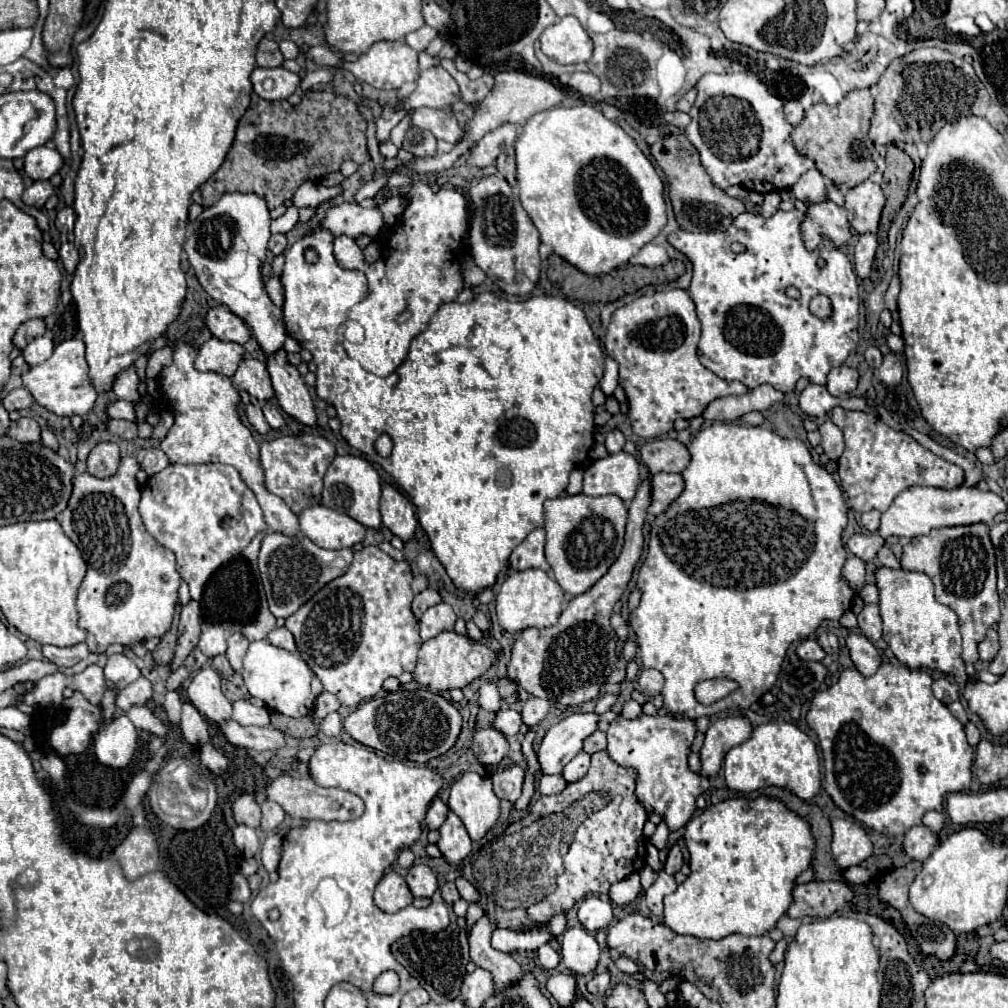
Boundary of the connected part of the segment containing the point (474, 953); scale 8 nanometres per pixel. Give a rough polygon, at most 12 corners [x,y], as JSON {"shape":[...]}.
{"shape":[[483,916],[471,930],[471,960],[491,972],[495,988],[521,978],[511,954],[491,948],[493,924]]}

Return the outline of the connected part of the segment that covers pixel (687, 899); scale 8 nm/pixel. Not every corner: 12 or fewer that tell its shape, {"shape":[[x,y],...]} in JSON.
{"shape":[[759,796],[685,826],[675,934],[763,936],[809,868],[805,818]]}

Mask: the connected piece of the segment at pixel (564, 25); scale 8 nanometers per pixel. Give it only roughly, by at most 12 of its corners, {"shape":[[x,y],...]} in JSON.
{"shape":[[577,18],[549,26],[541,50],[557,64],[587,62],[593,42]]}

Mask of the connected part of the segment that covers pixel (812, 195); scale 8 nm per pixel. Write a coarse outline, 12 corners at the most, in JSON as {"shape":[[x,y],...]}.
{"shape":[[817,168],[791,188],[805,204],[827,200],[825,178]]}

